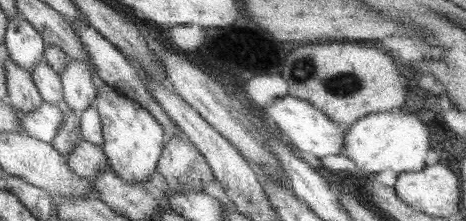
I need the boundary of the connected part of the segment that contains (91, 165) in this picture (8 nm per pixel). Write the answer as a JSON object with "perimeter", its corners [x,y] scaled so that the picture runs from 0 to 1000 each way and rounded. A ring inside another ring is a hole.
{"perimeter":[[[182,633],[165,647],[165,661],[148,688],[148,701],[139,697],[135,706],[157,783],[191,814],[206,805],[208,787],[217,787],[217,769],[230,760],[232,747],[217,661]]]}

